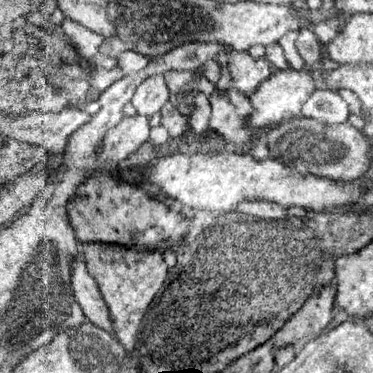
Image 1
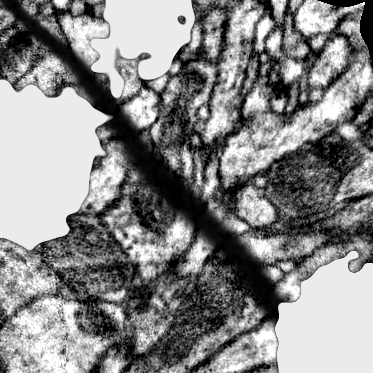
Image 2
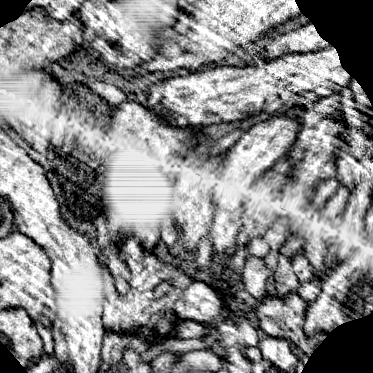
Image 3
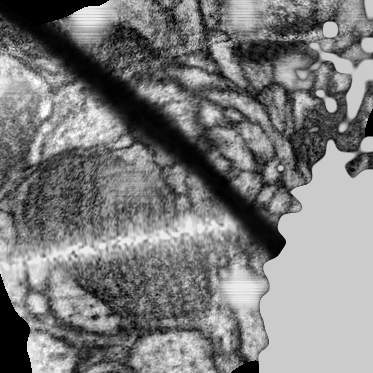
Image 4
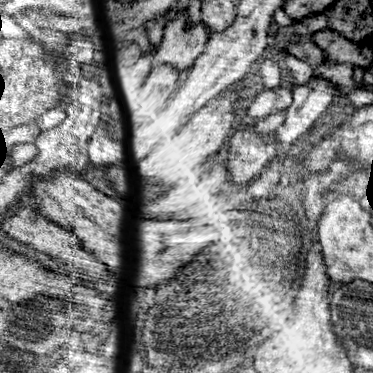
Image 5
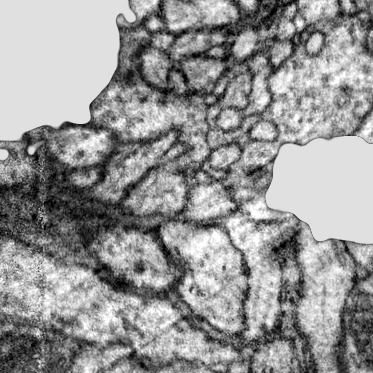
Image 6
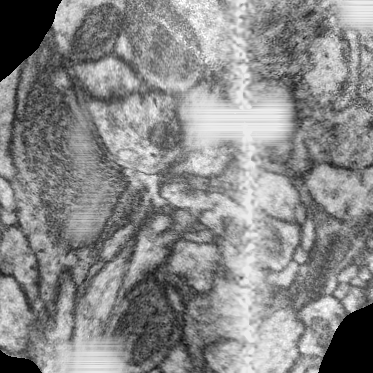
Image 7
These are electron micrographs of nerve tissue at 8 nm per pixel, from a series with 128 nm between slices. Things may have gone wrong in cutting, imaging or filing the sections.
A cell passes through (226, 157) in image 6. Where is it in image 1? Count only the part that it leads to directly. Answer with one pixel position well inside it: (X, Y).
(270, 213)

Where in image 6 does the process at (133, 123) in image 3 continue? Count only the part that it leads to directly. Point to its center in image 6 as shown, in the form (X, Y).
(214, 282)

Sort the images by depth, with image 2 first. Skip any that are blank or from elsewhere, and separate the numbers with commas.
2, 7, 1, 4, 5, 3, 6

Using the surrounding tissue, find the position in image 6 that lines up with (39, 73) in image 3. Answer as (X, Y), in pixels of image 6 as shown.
(229, 370)

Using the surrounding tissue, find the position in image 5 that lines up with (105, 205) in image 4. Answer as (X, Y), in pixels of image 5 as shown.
(210, 287)

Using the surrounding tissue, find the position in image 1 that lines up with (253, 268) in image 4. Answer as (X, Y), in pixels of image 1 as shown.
(298, 170)

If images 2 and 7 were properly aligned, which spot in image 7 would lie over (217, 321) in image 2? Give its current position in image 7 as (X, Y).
(41, 140)

